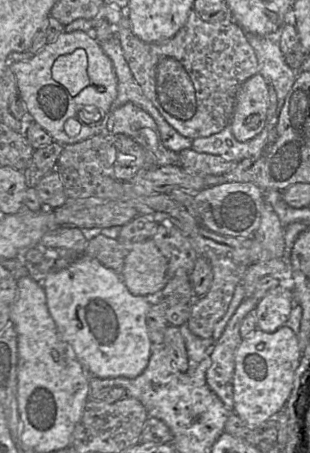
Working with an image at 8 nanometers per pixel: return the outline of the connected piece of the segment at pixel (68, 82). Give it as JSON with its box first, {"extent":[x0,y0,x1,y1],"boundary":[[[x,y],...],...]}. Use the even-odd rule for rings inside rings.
{"extent":[52,49,91,97],"boundary":[[[84,49],[58,57],[52,66],[52,77],[60,82],[72,97],[91,85],[87,74],[88,58]]]}

